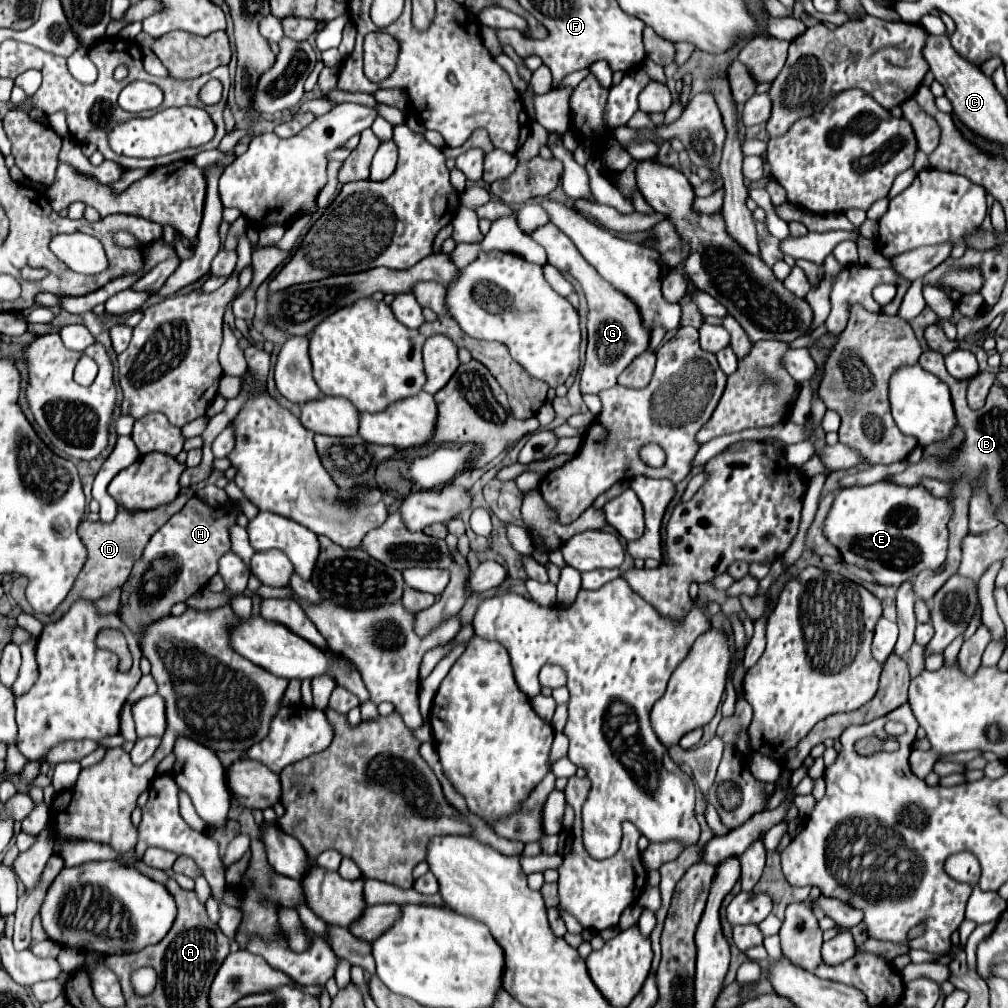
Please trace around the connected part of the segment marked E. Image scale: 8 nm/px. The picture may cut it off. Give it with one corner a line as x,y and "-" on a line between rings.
886,480
844,488
832,502
832,508
826,518
824,534
830,544
834,544
848,564
866,568
874,580
882,586
900,586
906,580
912,580
922,570
938,570
946,560
948,546
948,518
952,506
942,498
936,498
922,486
898,486

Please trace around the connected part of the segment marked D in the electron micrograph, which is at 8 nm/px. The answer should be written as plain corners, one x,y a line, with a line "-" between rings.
182,488
182,492
178,494
178,498
176,498
174,502
164,504
164,506
158,506
156,510
136,510
136,512
128,512
124,506
118,506
118,514
116,514
116,518
114,518
110,524
84,520
84,522
78,526
78,530
80,530
82,542
84,542
86,548
88,548
88,560
86,560
82,572
78,574
78,578
76,578
70,594
68,594
68,598
58,606
58,610
56,610
54,614
46,616
46,614
36,614
36,612
32,612
32,606
30,606
30,604
26,602
26,598
24,598
24,586
26,586
26,584
22,582
22,576
12,582
10,596
16,600
16,604
18,604
24,612
34,614
34,616
36,616
40,622
44,622
44,624
60,620
60,618
68,612
68,608
72,606
72,602
76,602
78,598
100,600
100,598
110,596
112,590
122,588
122,584
124,584
126,578
130,576
130,570
132,570
134,562
142,556
142,550
144,550
144,546
148,544
148,540
152,538
152,534
154,534
160,526
164,526
178,510
182,510
182,506
184,506
192,496
194,496
192,488

